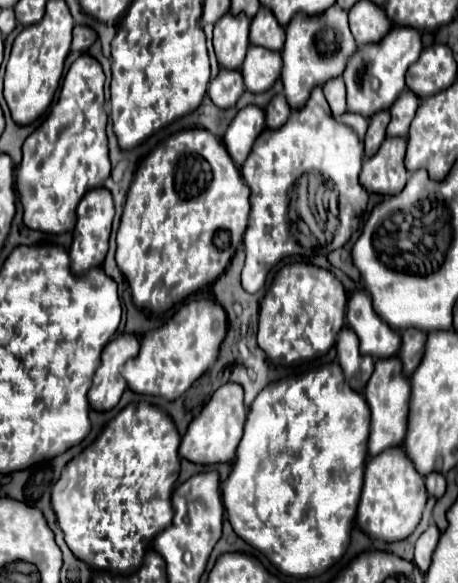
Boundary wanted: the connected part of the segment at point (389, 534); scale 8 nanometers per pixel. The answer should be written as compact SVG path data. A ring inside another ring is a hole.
M403 447L385 449L381 455L373 457L365 469L365 481L357 511L357 525L371 537L381 541L401 541L407 539L421 521L427 503L425 481L409 463Z

